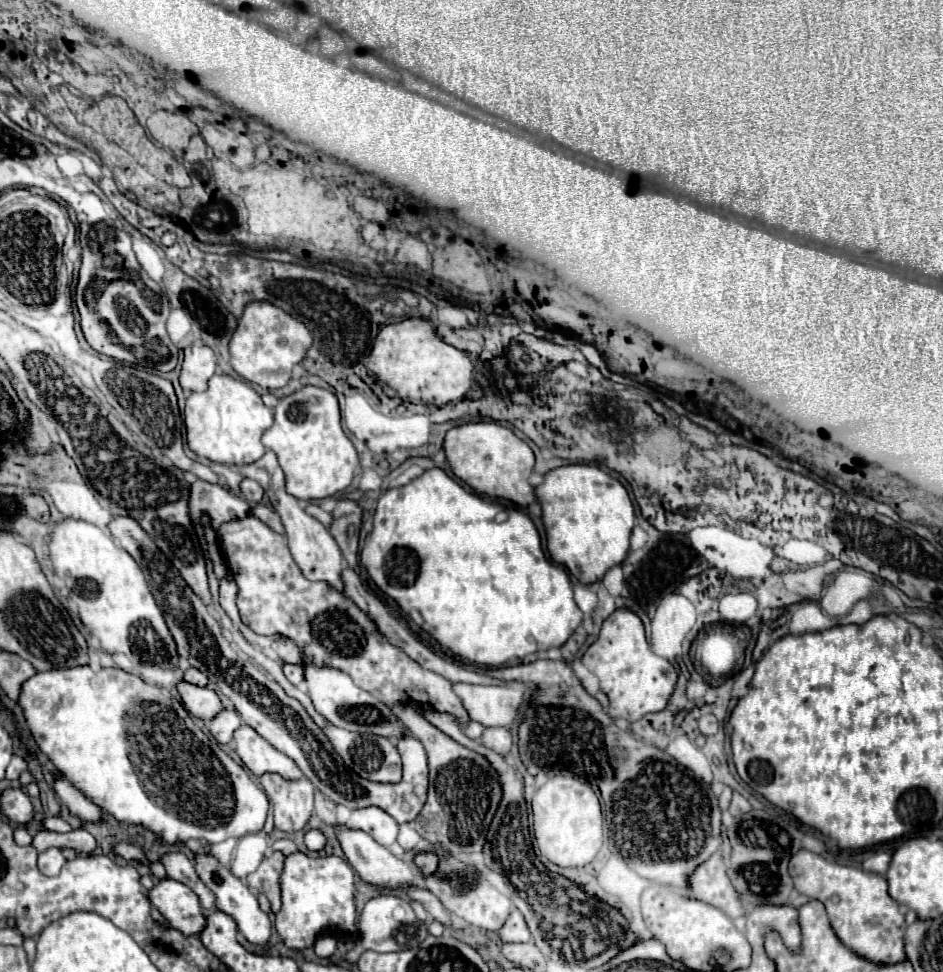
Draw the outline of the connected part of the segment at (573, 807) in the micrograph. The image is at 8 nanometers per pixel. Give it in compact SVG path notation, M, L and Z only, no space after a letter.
M554 776L550 778L532 798L532 816L534 816L534 836L540 848L540 854L552 864L562 868L586 866L592 862L602 848L604 830L602 830L602 812L600 802L588 782L580 782L572 776Z

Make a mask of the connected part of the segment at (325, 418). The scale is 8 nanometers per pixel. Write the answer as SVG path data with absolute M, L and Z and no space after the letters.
M304 386L282 398L274 414L274 424L264 432L262 444L276 452L290 496L298 500L318 500L334 496L350 486L358 466L358 452L342 430L338 400L330 390Z

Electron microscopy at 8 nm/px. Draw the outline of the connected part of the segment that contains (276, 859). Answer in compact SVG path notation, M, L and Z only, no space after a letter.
M272 852L270 856L266 856L262 860L262 864L258 866L256 872L252 872L246 878L246 884L268 896L270 904L272 904L272 912L280 910L280 886L278 886L278 878L282 872L282 862L284 862L284 854L282 852Z

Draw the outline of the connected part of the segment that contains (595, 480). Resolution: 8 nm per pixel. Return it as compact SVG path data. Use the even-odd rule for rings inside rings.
M568 464L568 466L560 466L546 472L544 482L536 486L534 492L542 506L542 520L546 528L546 548L550 558L556 564L566 566L570 574L574 574L582 584L592 584L600 580L606 574L606 570L624 562L630 548L630 532L634 528L634 508L626 488L616 478L602 472L598 466Z

